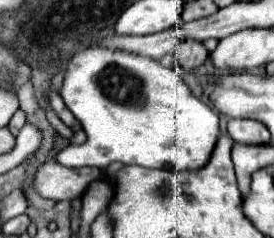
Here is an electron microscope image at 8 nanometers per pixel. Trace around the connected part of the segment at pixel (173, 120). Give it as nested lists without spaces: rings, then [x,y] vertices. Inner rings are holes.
[[[104,45],[84,47],[66,63],[60,95],[88,135],[88,141],[84,145],[69,145],[57,154],[56,161],[66,167],[88,165],[106,169],[112,161],[120,161],[124,165],[134,163],[154,169],[198,169],[208,161],[220,135],[218,115],[206,103],[192,95],[188,85],[180,79],[178,71],[168,69],[156,59],[138,53],[110,49]]]

